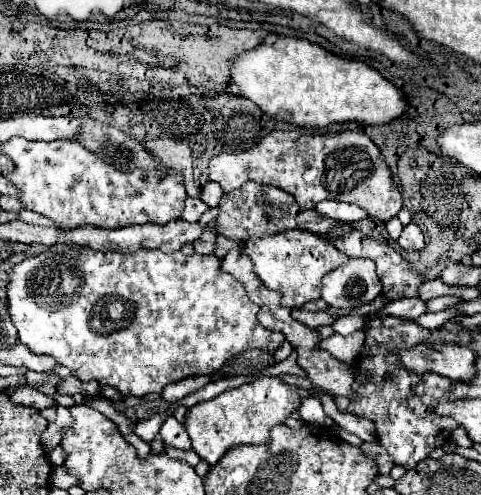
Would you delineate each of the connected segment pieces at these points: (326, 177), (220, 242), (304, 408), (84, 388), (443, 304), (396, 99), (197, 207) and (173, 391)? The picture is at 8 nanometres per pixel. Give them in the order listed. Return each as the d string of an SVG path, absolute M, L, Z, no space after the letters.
M272 132L264 136L256 146L244 152L218 154L210 160L210 180L218 182L224 192L240 188L244 182L254 180L260 184L272 184L286 190L296 202L310 210L316 202L338 200L352 202L368 212L370 218L388 222L402 208L402 196L390 178L390 170L380 156L376 144L360 132L340 134L298 134Z
M218 236L218 240L216 240L216 246L214 246L214 256L216 258L224 258L226 254L228 254L228 250L232 250L232 248L238 248L240 244L238 242L234 242L234 240L228 240L228 238L224 238L224 236Z
M314 396L301 399L298 413L308 424L318 424L318 426L330 426L332 424L332 420L325 414L320 400Z
M68 376L68 378L60 378L56 382L56 390L62 396L74 396L78 392L88 396L88 394L96 394L98 392L98 382L88 382L86 384L80 378L76 378L76 376Z
M452 296L432 298L432 300L428 300L428 302L426 302L426 310L428 310L428 312L440 312L440 310L448 308L448 306L450 306L450 304L454 304L454 302L460 302L460 300L458 300L458 298L452 298Z
M276 38L272 44L260 44L254 50L242 52L230 62L232 84L240 88L240 96L252 100L270 118L290 122L300 128L326 128L338 122L360 122L360 124L388 124L406 110L406 98L400 90L380 76L374 68L358 60L338 58L318 44L304 38Z
M186 198L184 202L184 212L180 216L180 220L186 222L198 222L198 218L208 210L208 206L200 200L200 198Z
M198 376L198 378L186 378L174 384L168 384L162 392L162 398L168 404L178 404L180 400L184 400L188 394L194 394L198 390L202 390L206 384L212 382L212 376Z

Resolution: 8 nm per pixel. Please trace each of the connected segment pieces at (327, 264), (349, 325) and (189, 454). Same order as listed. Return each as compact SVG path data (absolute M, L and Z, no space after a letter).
M302 230L250 238L248 242L244 242L244 252L254 260L254 272L264 282L264 286L282 292L282 306L290 308L300 308L310 300L318 300L322 276L348 262L348 256L326 242L322 236Z
M375 311L367 316L363 315L347 315L342 316L342 318L338 318L334 324L332 324L332 328L334 328L334 332L338 332L338 334L344 334L344 336L348 336L348 334L352 334L352 328L354 330L358 330L358 328L363 328L365 326L365 320L368 317L373 317L374 315L378 315L378 311Z
M165 445L165 453L172 458L172 460L184 460L190 466L196 466L200 462L198 454L194 450L176 450L176 448L168 448Z

